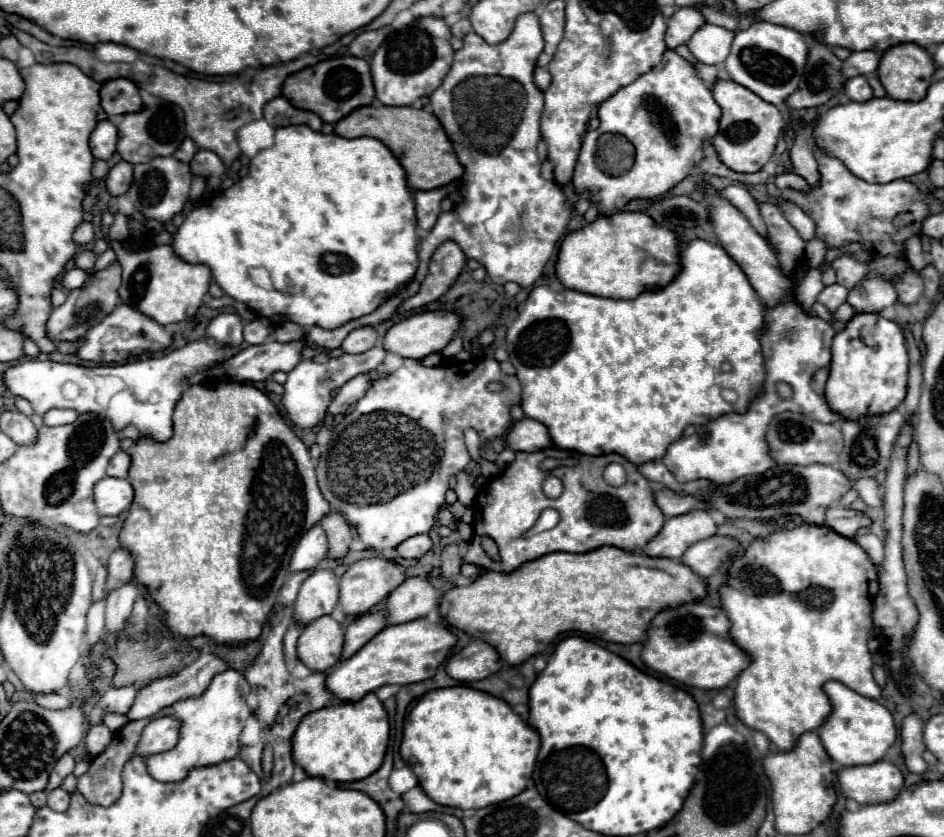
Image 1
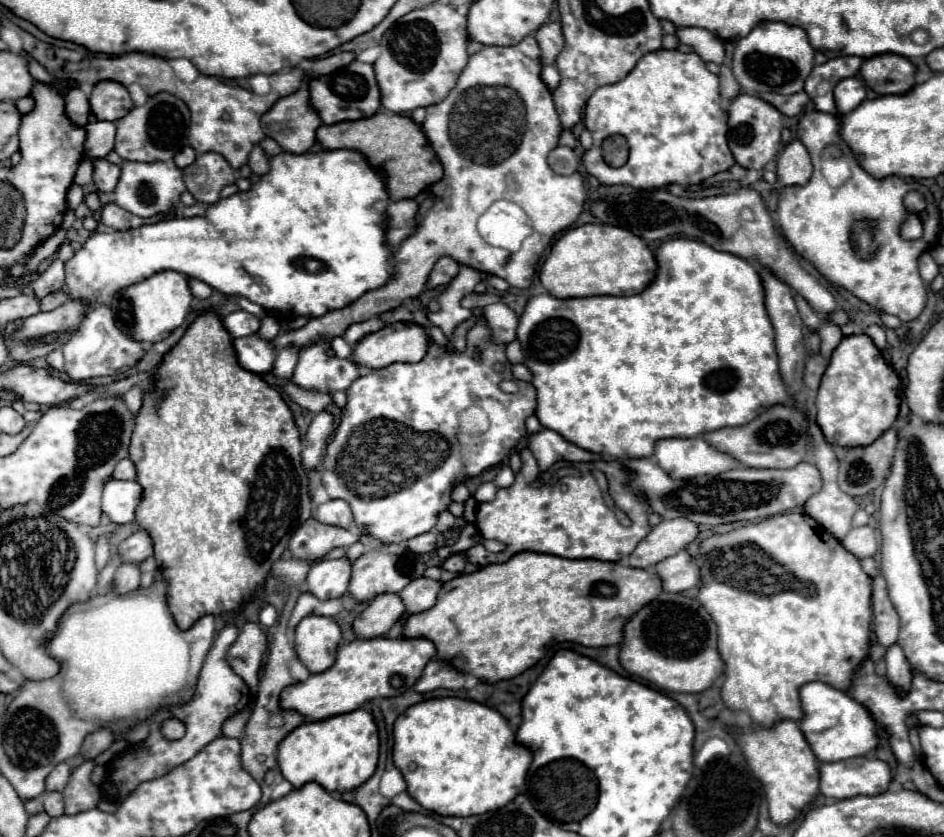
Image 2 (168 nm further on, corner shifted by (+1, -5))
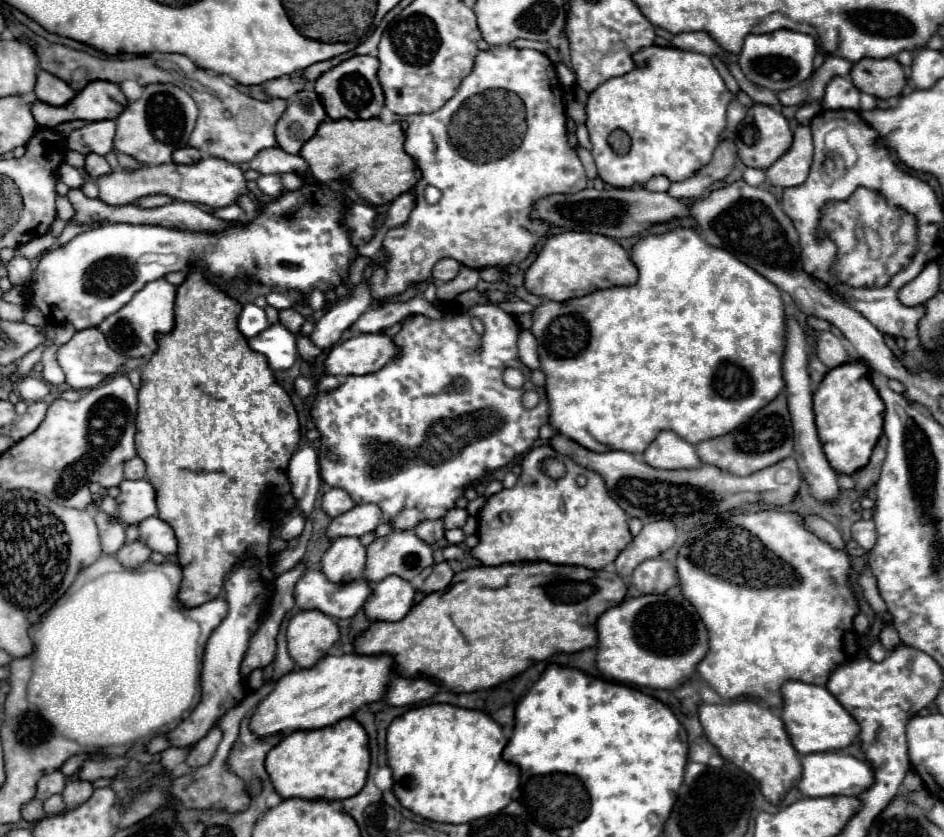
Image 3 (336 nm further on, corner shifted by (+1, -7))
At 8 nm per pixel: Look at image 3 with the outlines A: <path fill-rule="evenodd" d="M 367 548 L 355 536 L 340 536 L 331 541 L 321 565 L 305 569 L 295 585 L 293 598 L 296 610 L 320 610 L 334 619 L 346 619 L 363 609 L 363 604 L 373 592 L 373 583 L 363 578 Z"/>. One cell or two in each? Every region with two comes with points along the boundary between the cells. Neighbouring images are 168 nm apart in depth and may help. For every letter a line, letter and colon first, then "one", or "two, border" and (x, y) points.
A: two, border (320, 566), (324, 574), (334, 582), (343, 583), (358, 576), (362, 577)

